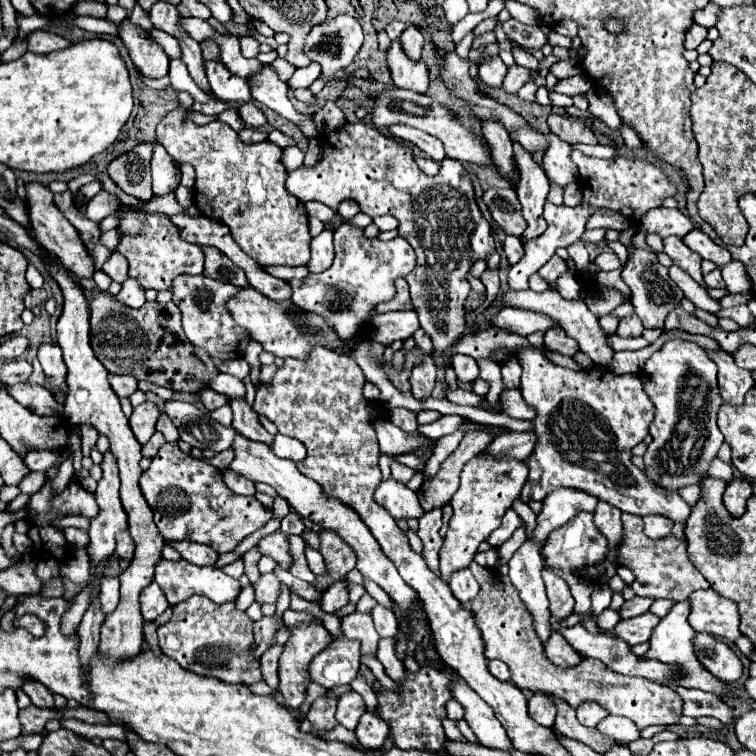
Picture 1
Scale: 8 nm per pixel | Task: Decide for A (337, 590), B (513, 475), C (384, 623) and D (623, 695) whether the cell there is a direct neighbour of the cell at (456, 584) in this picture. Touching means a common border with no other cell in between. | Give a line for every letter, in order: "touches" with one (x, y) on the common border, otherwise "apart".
A: apart
B: touches (455, 572)
C: apart
D: touches (478, 585)

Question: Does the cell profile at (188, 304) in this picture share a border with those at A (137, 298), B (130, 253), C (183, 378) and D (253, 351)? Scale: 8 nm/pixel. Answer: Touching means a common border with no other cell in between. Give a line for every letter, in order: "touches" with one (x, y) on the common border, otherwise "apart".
A: apart
B: touches (182, 275)
C: touches (186, 335)
D: touches (245, 348)

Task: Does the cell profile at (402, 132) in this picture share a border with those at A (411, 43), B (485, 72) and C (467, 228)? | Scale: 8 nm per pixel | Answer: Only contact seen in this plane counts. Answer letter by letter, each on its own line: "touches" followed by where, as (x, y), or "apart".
A: apart
B: apart
C: touches (392, 137)

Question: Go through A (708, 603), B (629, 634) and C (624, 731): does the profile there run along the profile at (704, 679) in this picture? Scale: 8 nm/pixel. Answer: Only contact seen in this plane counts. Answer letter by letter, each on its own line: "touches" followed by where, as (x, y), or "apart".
A: touches (688, 617)
B: touches (652, 629)
C: apart

